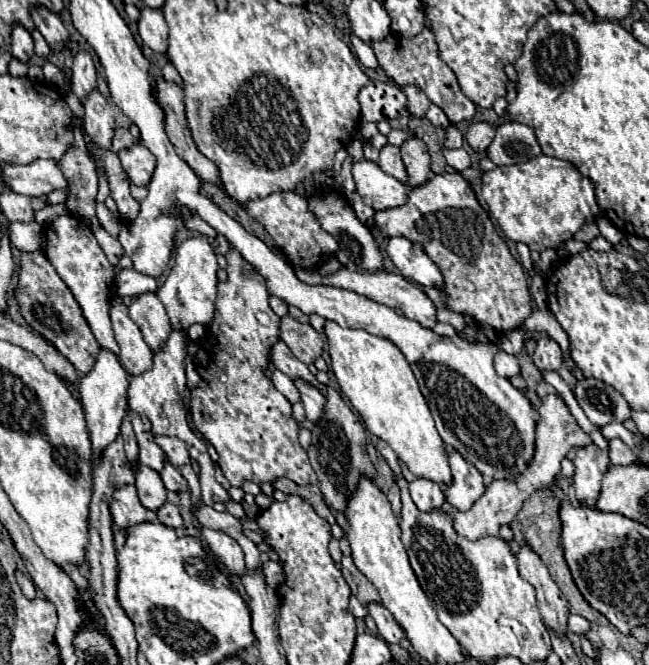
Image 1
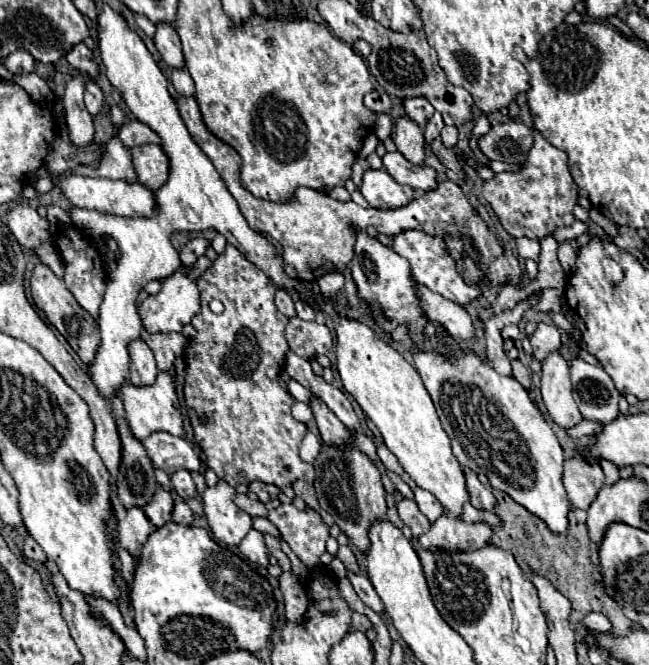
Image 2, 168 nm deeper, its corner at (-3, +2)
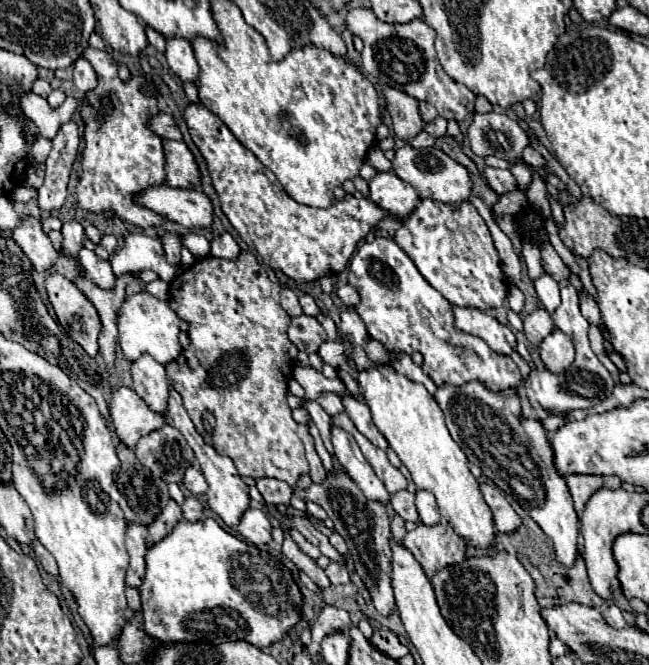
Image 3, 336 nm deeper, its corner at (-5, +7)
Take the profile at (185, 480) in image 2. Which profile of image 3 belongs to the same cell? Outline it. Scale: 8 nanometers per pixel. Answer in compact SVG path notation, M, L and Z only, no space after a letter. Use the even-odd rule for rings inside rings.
M192 466L184 472L182 484L184 484L184 486L186 486L194 496L200 496L200 494L204 494L204 492L208 490L208 484L206 484L202 472L196 470L196 468L192 468Z

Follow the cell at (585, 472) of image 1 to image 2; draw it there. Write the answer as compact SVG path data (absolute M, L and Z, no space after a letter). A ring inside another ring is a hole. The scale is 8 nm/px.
M574 455L564 463L564 487L574 509L588 509L604 487L604 473L600 465L590 465L580 455Z

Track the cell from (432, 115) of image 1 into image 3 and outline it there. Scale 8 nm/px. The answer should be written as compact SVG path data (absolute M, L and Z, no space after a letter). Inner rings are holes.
M424 130L424 132L420 132L420 134L412 140L412 146L414 146L414 148L432 148L434 142L436 142L436 138Z

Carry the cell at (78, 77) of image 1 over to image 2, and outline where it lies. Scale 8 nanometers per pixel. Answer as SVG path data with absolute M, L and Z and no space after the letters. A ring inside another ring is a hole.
M78 73L70 79L66 85L66 93L62 97L64 109L66 109L66 127L68 127L68 137L70 143L76 145L78 149L88 145L94 137L94 123L90 113L84 107L84 89L86 89L86 73Z

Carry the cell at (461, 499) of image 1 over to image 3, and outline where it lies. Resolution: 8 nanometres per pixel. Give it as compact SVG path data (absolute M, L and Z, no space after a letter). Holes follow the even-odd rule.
M480 484L480 490L482 490L482 496L484 496L486 504L492 510L496 530L498 532L514 532L520 526L520 516L508 504L504 494L498 488L490 486L490 484Z

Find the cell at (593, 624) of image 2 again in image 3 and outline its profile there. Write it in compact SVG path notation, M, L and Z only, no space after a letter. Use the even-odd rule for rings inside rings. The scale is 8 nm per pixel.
M610 604L606 610L602 610L602 616L604 616L604 620L606 620L612 628L624 628L624 626L626 626L626 622L624 622L624 618L622 618L622 612L620 612L620 608L618 608L616 604Z

